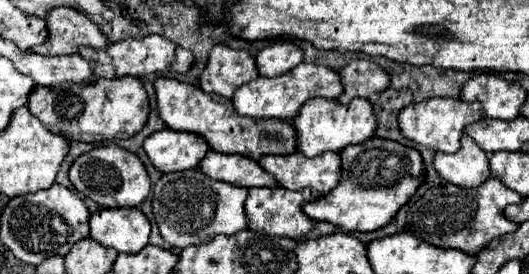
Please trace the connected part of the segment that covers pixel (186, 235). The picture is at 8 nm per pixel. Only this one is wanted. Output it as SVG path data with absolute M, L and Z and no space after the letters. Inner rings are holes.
M184 170L162 174L152 190L152 212L162 238L172 248L186 248L192 244L204 244L218 234L232 236L246 228L244 200L248 190L216 182L204 176L200 170Z

